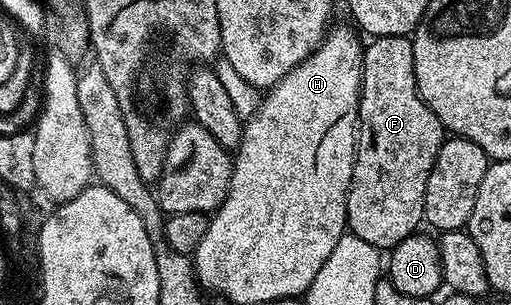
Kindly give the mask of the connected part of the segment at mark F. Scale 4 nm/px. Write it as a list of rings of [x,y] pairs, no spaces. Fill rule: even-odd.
[[[381,35],[370,42],[363,49],[363,93],[359,97],[355,164],[347,194],[347,225],[350,234],[361,237],[361,241],[390,249],[416,234],[424,222],[425,181],[429,181],[429,169],[437,161],[445,129],[419,96],[411,39]]]

